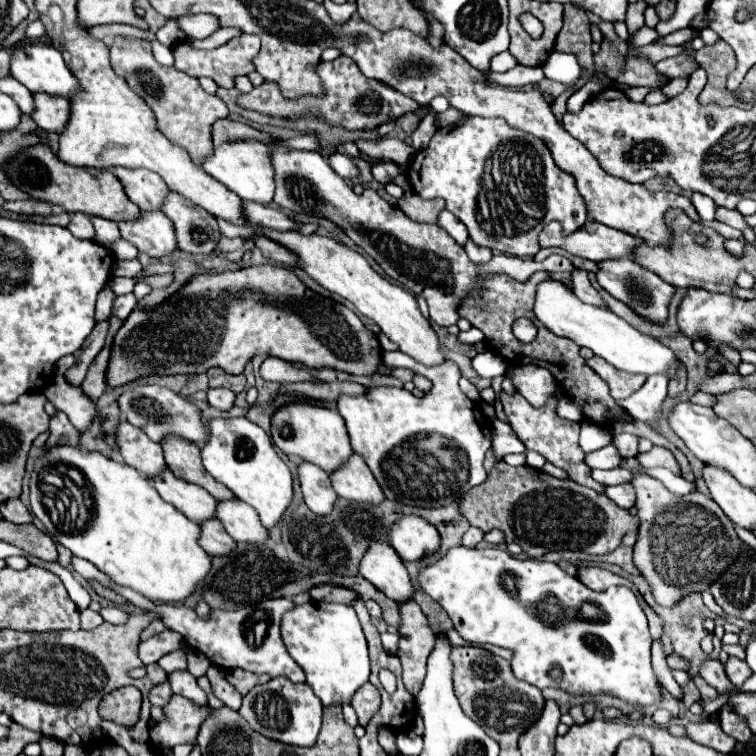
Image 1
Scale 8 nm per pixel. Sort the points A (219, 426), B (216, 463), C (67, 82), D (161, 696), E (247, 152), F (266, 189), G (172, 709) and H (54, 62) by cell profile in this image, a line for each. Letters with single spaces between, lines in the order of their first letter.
A B
C H
D
E F
G

